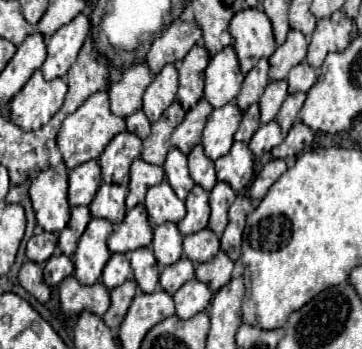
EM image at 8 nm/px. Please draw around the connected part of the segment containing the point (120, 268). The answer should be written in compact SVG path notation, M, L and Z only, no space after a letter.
M112 254L108 264L102 270L102 282L112 290L112 288L120 286L122 282L126 282L130 278L130 274L132 274L132 268L128 262L128 256L126 254Z

